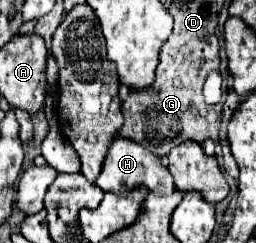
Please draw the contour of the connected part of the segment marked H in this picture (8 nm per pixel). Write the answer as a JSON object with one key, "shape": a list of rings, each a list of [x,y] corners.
{"shape":[[[117,138],[109,146],[103,170],[101,170],[99,178],[95,180],[95,184],[103,192],[113,192],[113,194],[125,194],[137,186],[145,186],[149,192],[155,192],[155,194],[173,194],[177,190],[171,172],[161,164],[161,160],[151,150],[147,150],[141,144],[135,144],[133,140],[127,140],[127,138]]]}

